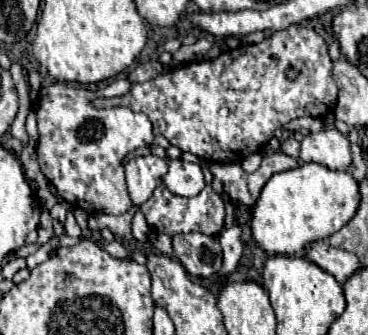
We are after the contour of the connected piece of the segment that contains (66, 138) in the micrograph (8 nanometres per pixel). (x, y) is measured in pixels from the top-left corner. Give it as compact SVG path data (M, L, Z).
M113 79L107 87L99 91L91 91L87 87L77 87L69 83L51 83L41 89L41 99L37 107L37 123L39 123L39 143L37 143L37 161L41 165L43 175L53 183L57 195L67 201L71 207L83 209L87 213L107 213L107 215L123 215L133 203L127 193L125 175L123 175L123 159L127 153L149 147L153 143L153 127L145 113L135 113L127 107L113 109L95 109L91 105L93 97L117 97L129 91L129 79Z

